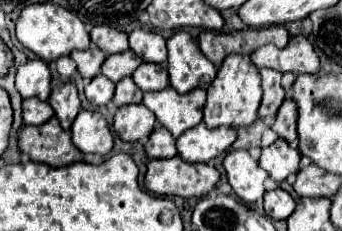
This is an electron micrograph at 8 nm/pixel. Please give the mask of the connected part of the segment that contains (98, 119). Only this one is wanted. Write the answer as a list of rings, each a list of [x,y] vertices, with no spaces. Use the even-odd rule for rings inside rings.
[[[79,111],[71,125],[71,139],[81,153],[107,155],[113,147],[113,135],[109,131],[109,125],[105,117],[97,111]]]

